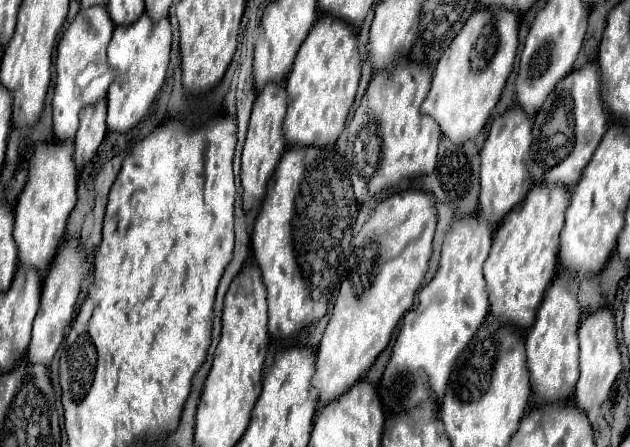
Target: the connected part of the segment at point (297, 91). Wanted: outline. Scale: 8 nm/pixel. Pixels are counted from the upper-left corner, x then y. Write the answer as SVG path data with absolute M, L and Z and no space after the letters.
M332 16L316 20L286 80L290 100L284 118L286 142L292 146L334 144L346 126L346 118L352 108L358 84L360 84L360 56L356 48L354 28L344 20Z

